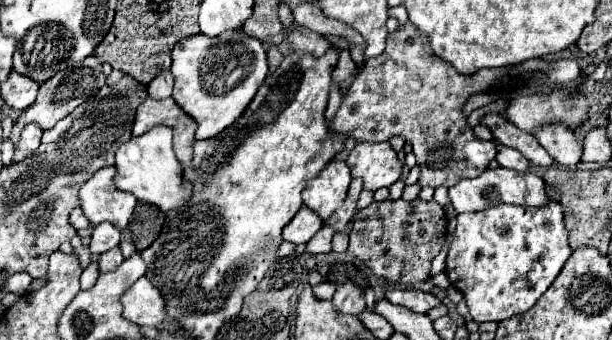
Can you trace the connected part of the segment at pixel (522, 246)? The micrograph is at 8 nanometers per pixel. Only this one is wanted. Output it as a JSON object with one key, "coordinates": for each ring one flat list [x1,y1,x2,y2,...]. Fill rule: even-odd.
{"coordinates":[[549,202,543,208,501,204,457,216,445,272,463,292,473,320,501,322,527,312,557,278,571,252,561,204]]}

